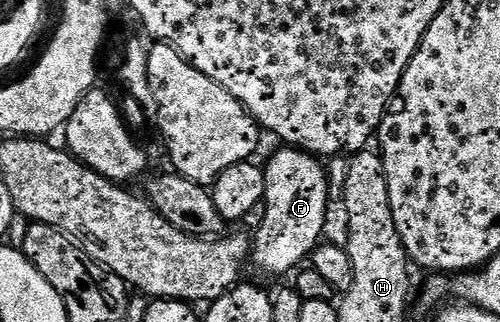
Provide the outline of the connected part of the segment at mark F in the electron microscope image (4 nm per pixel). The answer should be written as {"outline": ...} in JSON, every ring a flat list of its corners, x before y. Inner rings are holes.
{"outline":[[284,145,279,149,281,151,274,152,268,163,263,164,266,221,255,228,254,242,250,247,250,263,264,275,291,276,301,266,299,263,303,259,305,262,325,238,330,171,320,164,323,162,317,156,309,155,298,147]]}

